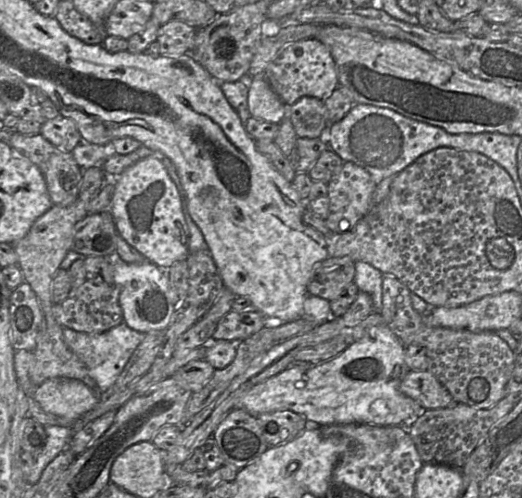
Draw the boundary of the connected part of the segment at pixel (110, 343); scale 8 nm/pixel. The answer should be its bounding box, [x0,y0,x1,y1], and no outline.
[63,322,145,393]

